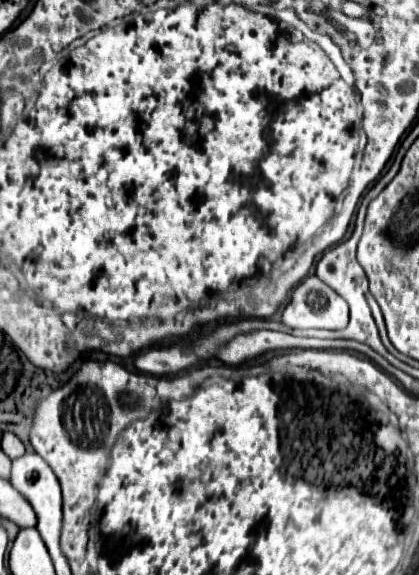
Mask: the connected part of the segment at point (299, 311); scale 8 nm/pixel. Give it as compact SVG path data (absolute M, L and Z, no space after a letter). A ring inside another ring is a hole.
M308 276L292 292L282 322L288 328L340 330L348 324L348 304L318 276Z

